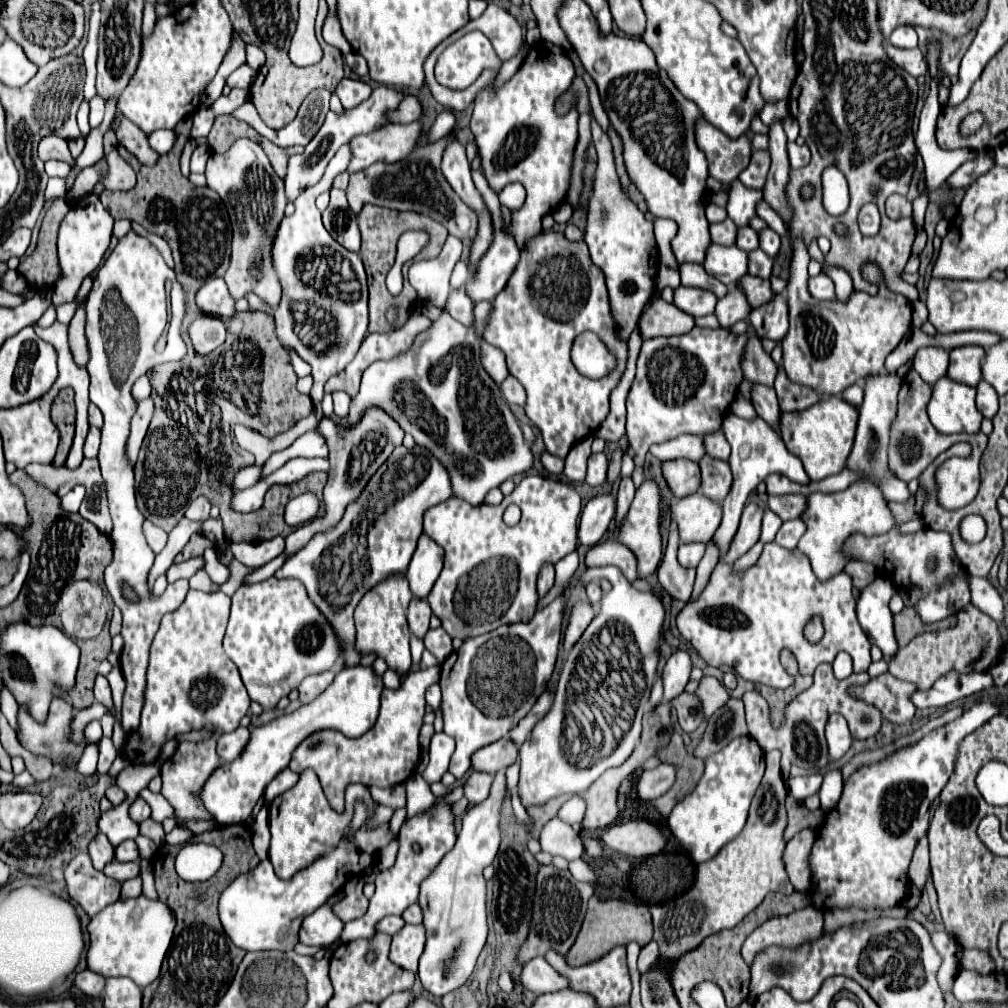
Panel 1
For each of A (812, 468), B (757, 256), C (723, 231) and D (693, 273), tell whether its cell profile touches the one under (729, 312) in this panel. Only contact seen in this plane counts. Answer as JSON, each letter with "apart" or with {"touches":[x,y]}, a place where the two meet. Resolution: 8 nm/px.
{"A":"apart","B":"apart","C":"apart","D":{"touches":[725,293]}}

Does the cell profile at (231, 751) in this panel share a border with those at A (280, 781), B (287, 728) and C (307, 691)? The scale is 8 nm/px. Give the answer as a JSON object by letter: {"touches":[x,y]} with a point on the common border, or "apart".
{"A":"apart","B":{"touches":[242,750]},"C":"apart"}

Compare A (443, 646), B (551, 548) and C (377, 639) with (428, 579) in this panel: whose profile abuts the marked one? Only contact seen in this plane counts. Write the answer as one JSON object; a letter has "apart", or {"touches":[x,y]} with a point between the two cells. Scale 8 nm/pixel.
{"A":"apart","B":{"touches":[442,560]},"C":{"touches":[409,586]}}

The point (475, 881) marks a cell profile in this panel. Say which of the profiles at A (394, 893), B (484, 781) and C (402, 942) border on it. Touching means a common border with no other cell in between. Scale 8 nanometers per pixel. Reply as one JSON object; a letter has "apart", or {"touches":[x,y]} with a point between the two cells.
{"A":{"touches":[435,868]},"B":{"touches":[488,794]},"C":{"touches":[424,947]}}

